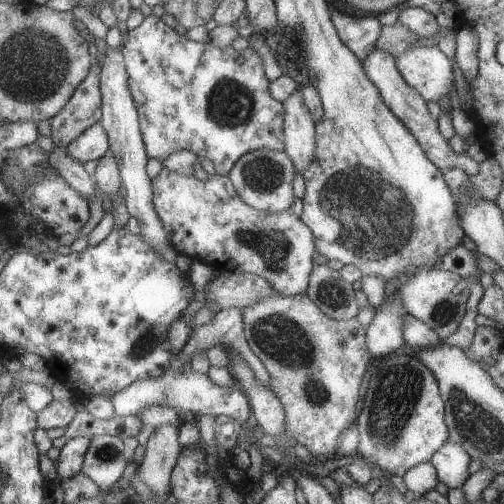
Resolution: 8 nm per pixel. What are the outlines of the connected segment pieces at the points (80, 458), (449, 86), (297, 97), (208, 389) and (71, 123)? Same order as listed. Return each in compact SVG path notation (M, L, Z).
M86 437L67 439L67 443L60 449L60 455L55 466L58 482L73 479L82 472L90 441L91 439Z
M414 47L403 52L400 57L395 60L396 66L401 72L402 78L412 87L418 90L425 98L426 102L432 100L439 102L442 96L448 96L452 90L456 90L454 86L454 66L444 52L438 47Z
M299 88L282 104L285 110L284 142L285 153L292 160L295 170L303 176L315 157L316 131L315 120L302 98Z
M168 369L160 378L136 380L129 387L112 396L111 403L115 408L115 414L121 417L136 415L151 405L166 405L176 409L190 410L197 415L211 414L214 417L226 415L240 424L244 424L250 418L251 404L247 394L240 386L230 388L218 386L204 373L194 370L183 373Z
M94 62L64 108L49 120L56 147L68 146L81 132L100 122L103 117L100 85L101 63Z

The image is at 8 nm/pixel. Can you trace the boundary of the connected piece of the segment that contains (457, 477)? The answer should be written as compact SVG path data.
M448 440L434 453L430 461L436 469L439 482L445 484L449 490L454 490L454 488L461 488L471 475L470 472L468 472L470 459L471 456L468 456L468 453L463 447Z

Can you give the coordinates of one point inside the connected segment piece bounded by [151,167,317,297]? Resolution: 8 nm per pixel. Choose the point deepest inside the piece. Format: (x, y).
(208, 222)

